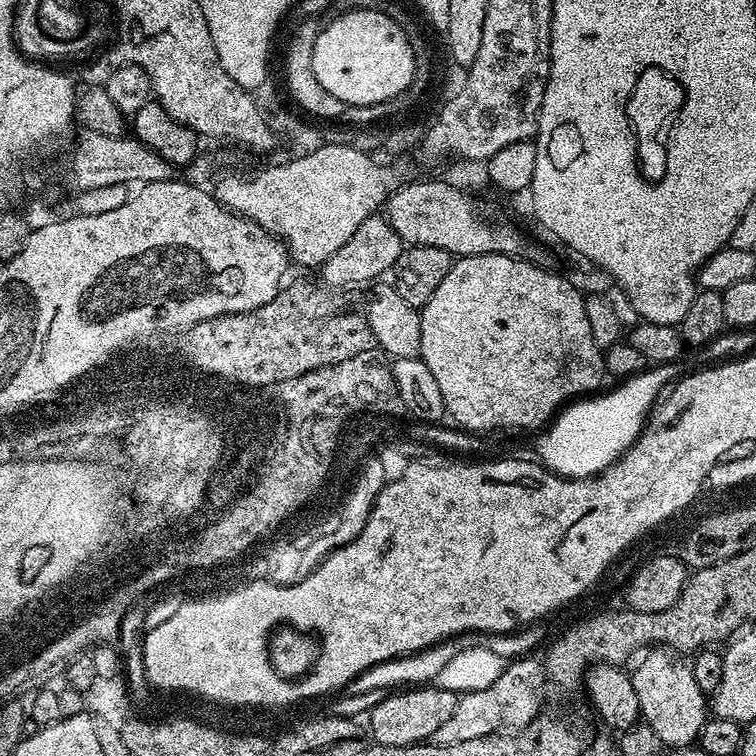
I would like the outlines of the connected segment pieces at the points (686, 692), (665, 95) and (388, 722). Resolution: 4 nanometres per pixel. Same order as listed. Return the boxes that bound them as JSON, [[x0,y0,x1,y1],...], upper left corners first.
[[630,646,710,748],[626,66,684,182],[367,686,460,746]]

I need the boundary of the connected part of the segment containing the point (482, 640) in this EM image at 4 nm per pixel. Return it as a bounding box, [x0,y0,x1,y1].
[344,626,546,696]

